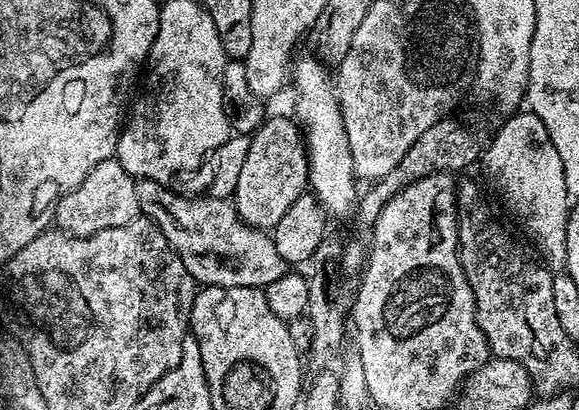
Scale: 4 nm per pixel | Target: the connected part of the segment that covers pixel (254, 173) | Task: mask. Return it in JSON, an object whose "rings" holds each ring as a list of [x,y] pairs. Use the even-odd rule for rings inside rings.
{"rings":[[[265,117],[264,123],[250,137],[250,152],[238,176],[234,205],[240,219],[255,230],[275,230],[290,204],[309,189],[306,138],[301,127],[288,118]]]}

